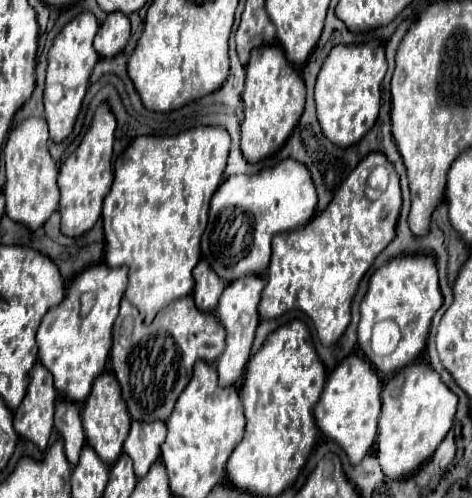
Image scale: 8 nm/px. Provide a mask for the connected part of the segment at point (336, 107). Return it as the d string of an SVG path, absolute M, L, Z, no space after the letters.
M382 41L332 47L316 79L314 99L322 131L334 145L348 147L372 129L380 111L380 85L384 75L386 57Z

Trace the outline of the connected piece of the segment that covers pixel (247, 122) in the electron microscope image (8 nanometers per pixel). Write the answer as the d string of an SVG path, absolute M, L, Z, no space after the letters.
M276 45L256 47L246 65L246 89L242 93L244 121L240 125L240 149L246 161L258 163L286 143L304 111L304 99L304 81L296 67L288 63L284 51Z

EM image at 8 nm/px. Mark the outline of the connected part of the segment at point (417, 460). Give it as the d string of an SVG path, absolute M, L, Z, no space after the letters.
M424 361L400 369L382 389L382 413L376 437L376 457L390 479L416 473L436 451L438 443L452 427L456 395L442 383L440 375Z

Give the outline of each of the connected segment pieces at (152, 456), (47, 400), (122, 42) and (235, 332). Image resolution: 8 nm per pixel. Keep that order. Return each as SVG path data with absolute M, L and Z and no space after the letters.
M132 421L130 433L124 441L124 451L134 461L136 477L144 477L148 473L148 467L160 457L160 445L166 437L166 423L164 421L152 421L152 423L140 423Z
M36 363L32 373L28 375L26 395L20 407L14 411L14 431L30 439L42 451L46 449L48 437L52 433L52 415L54 415L52 393L56 401L58 393L50 371L40 363Z
M112 13L104 19L100 25L96 39L94 39L94 49L100 57L114 57L118 55L130 39L130 21L124 13Z
M248 275L244 279L236 279L236 281L228 283L228 287L224 289L224 295L220 295L220 303L216 307L216 317L220 319L220 323L226 329L226 349L216 363L216 371L218 371L222 387L238 383L238 379L242 379L242 375L244 375L244 369L246 369L246 363L248 363L250 351L252 351L254 331L260 323L258 303L260 303L262 289L264 289L264 281L256 275Z

